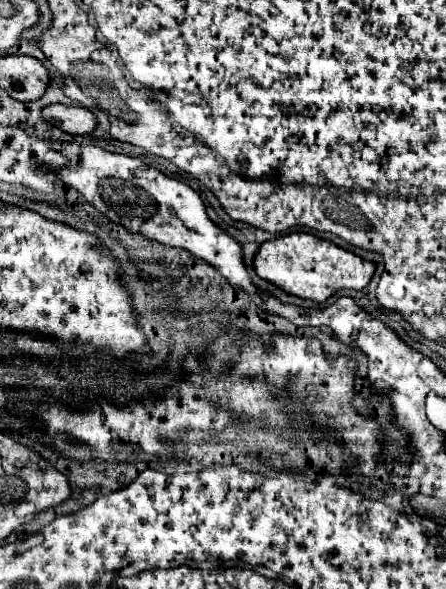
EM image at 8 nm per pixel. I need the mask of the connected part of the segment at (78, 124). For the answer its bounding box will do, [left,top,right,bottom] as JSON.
[42,105,96,135]

